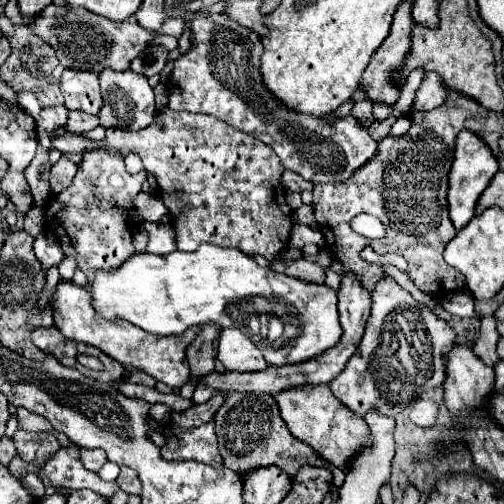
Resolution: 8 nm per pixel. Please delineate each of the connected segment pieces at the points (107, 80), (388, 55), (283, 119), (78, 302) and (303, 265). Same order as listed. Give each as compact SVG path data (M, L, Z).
M104 69L100 73L100 87L104 97L104 107L98 113L100 125L104 129L126 129L126 131L140 131L154 121L156 105L154 105L154 91L148 85L148 79L134 73L134 71L112 71Z
M402 1L402 5L398 7L398 11L394 13L394 21L392 21L392 29L390 29L390 35L386 37L384 45L380 45L380 49L376 51L376 55L372 57L370 65L366 67L364 75L362 75L362 81L358 85L358 89L362 89L366 95L368 95L368 101L374 105L376 101L382 101L386 105L392 105L398 95L400 95L400 89L396 85L392 85L392 75L396 73L396 69L400 69L400 63L404 61L404 55L408 53L408 47L410 47L410 33L412 33L412 19L410 19L410 5L408 1Z
M186 13L184 19L188 19L196 41L186 55L176 59L168 85L170 109L210 113L224 123L258 137L276 151L284 169L294 171L312 183L346 181L374 157L376 141L352 115L346 115L336 123L324 123L320 117L288 111L264 89L260 81L262 41L258 33L236 25L222 13Z
M60 281L56 287L56 293L52 297L54 307L54 319L56 327L62 331L64 337L82 341L86 345L94 345L112 359L120 361L126 367L140 369L148 375L152 375L156 381L166 383L168 387L182 387L190 381L190 367L186 361L186 347L196 339L200 333L200 327L188 329L188 333L182 333L180 337L156 337L152 333L144 333L144 329L136 329L134 325L126 321L106 321L102 319L96 309L92 307L92 299L88 289L74 285L72 281Z
M304 257L296 259L296 261L272 261L270 265L274 271L296 277L300 281L308 281L308 283L324 283L324 269L318 263L312 263Z

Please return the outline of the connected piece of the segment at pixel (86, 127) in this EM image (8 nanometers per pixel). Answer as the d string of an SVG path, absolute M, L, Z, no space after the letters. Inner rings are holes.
M70 111L68 113L68 121L64 125L70 133L88 133L90 129L98 127L98 117L94 115L88 115L88 113L82 113L82 111Z

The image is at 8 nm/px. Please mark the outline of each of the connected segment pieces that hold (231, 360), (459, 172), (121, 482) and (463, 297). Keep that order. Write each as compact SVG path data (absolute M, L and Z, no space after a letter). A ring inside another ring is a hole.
M222 329L218 341L218 359L222 361L226 371L252 373L264 371L268 367L260 349L240 329Z
M462 131L456 139L454 161L452 161L452 167L448 173L448 195L446 195L450 221L456 227L456 231L460 231L464 225L468 225L468 221L474 217L476 201L496 173L498 173L498 161L494 159L494 155L486 147L486 143L472 131Z
M120 467L120 475L116 479L118 487L130 495L140 495L142 487L140 487L140 481L136 477L136 473L130 469L130 467Z
M456 291L456 293L448 293L442 299L442 307L446 311L450 311L452 315L460 317L476 317L475 299L468 291Z

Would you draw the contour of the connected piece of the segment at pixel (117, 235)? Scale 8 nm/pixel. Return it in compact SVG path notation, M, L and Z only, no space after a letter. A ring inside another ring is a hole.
M104 149L82 153L84 161L68 189L52 197L46 209L46 223L60 237L64 255L74 257L78 269L82 269L92 281L96 269L112 269L122 265L132 253L132 237L138 223L132 223L130 211L134 209L132 199L142 191L146 171L130 175L124 167L122 157L112 157Z

